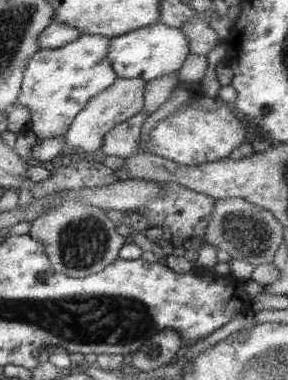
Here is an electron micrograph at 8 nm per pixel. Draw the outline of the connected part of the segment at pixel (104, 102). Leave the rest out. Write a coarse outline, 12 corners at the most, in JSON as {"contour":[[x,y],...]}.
{"contour":[[115,77],[64,133],[67,147],[100,155],[104,135],[142,111],[144,83]]}

